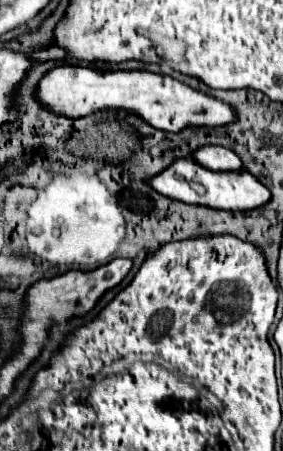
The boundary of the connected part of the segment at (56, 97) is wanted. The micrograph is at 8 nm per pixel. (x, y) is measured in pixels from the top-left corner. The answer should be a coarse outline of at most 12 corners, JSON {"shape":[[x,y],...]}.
{"shape":[[62,64],[36,96],[80,118],[124,108],[164,132],[236,110],[170,76]]}

